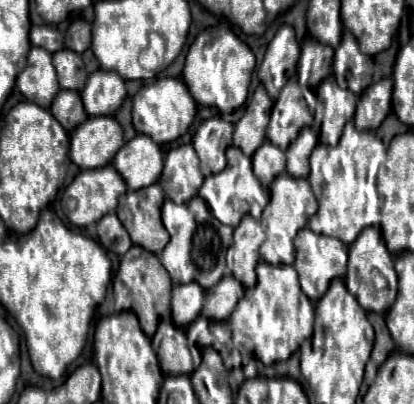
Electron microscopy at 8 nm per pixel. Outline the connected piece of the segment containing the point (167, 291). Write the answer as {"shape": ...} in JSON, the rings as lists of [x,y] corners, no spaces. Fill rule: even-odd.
{"shape":[[[133,246],[119,264],[117,276],[113,278],[113,296],[115,296],[115,310],[133,310],[139,318],[139,324],[147,336],[153,336],[157,330],[159,320],[169,314],[172,291],[172,281],[159,262],[159,258],[141,246]]]}

